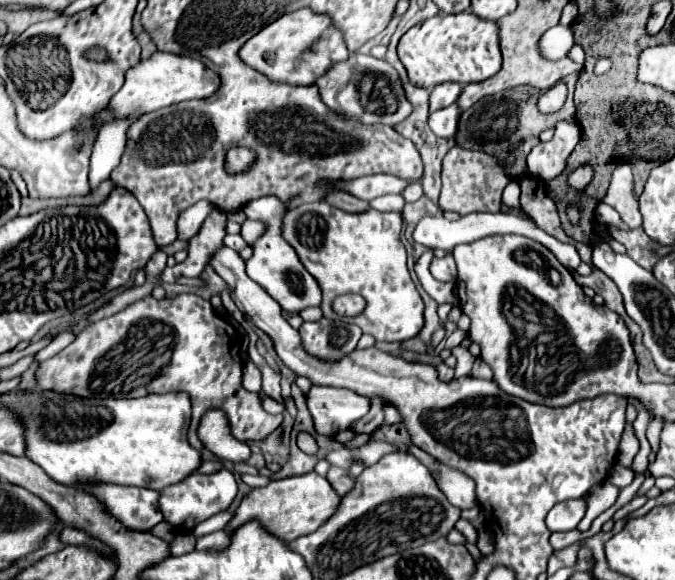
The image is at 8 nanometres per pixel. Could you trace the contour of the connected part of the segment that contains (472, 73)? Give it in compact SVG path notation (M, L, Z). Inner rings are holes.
M471 12L437 14L415 24L401 36L397 44L397 56L405 66L413 86L435 88L443 82L483 82L497 74L501 68L497 24L481 20Z

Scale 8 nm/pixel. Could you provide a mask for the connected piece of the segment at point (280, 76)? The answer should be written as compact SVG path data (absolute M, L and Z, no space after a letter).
M301 8L281 16L279 20L257 32L253 38L249 38L241 46L239 58L253 70L259 70L259 74L269 78L271 82L307 86L313 84L315 78L321 78L333 64L345 62L349 58L349 52L343 44L341 32L333 28L329 16L319 16L309 8Z

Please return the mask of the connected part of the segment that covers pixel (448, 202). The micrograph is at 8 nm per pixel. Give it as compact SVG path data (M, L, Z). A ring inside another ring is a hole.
M453 146L443 158L441 180L443 180L443 188L439 194L441 210L469 214L469 212L499 212L501 192L509 182L509 176L503 172L501 162L497 158L479 150L465 150Z

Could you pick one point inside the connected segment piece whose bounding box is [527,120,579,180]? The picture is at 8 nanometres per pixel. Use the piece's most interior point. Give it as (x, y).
(547, 160)

